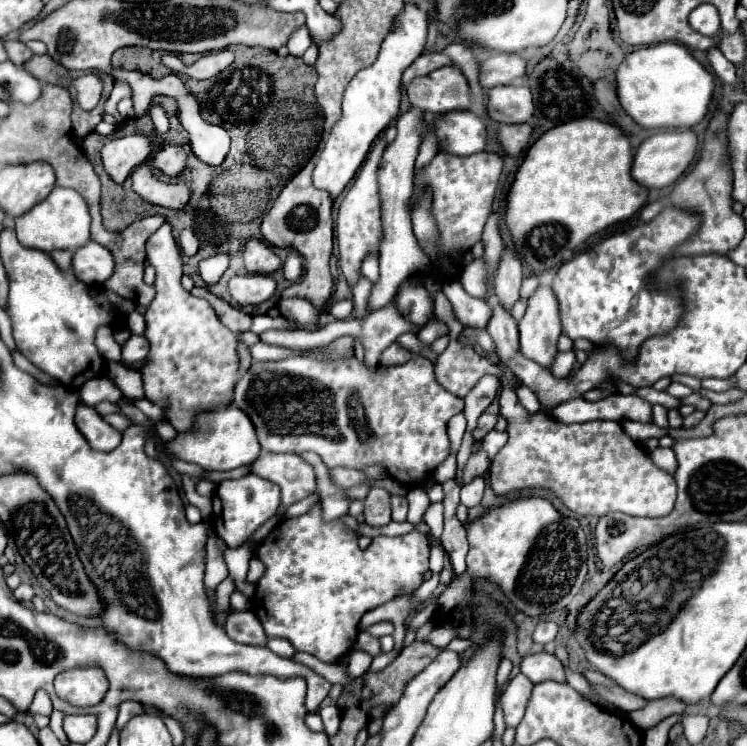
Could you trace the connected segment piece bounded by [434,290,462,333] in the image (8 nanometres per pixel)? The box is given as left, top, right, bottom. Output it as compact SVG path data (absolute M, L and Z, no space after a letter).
M439 290L435 295L434 314L437 314L447 324L449 330L452 330L452 333L454 330L460 331L462 326L453 326L461 325L461 323L453 316L452 306L446 296L444 296L443 291Z

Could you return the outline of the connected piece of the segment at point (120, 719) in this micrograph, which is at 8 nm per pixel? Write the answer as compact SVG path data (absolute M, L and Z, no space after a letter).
M123 702L123 704L119 706L119 716L117 716L117 726L119 726L119 730L121 730L133 716L137 716L137 714L143 714L143 708L141 708L139 702Z

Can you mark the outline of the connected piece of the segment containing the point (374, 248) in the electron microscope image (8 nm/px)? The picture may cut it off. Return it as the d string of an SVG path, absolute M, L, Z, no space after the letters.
M377 138L371 152L367 154L361 170L357 172L351 188L347 190L341 208L339 208L339 216L337 216L337 240L339 240L339 268L343 270L349 288L353 290L355 284L359 282L359 270L363 260L369 254L379 254L379 244L383 238L383 220L381 220L381 198L379 198L379 184L377 184L377 168L383 156L383 150L387 148L387 144Z

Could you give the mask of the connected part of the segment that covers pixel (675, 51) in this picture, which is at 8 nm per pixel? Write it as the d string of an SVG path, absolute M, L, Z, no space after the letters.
M663 42L649 48L635 50L625 56L621 66L617 68L617 94L625 112L643 128L693 128L699 124L713 100L715 82L713 76L689 54L689 50L675 42Z

